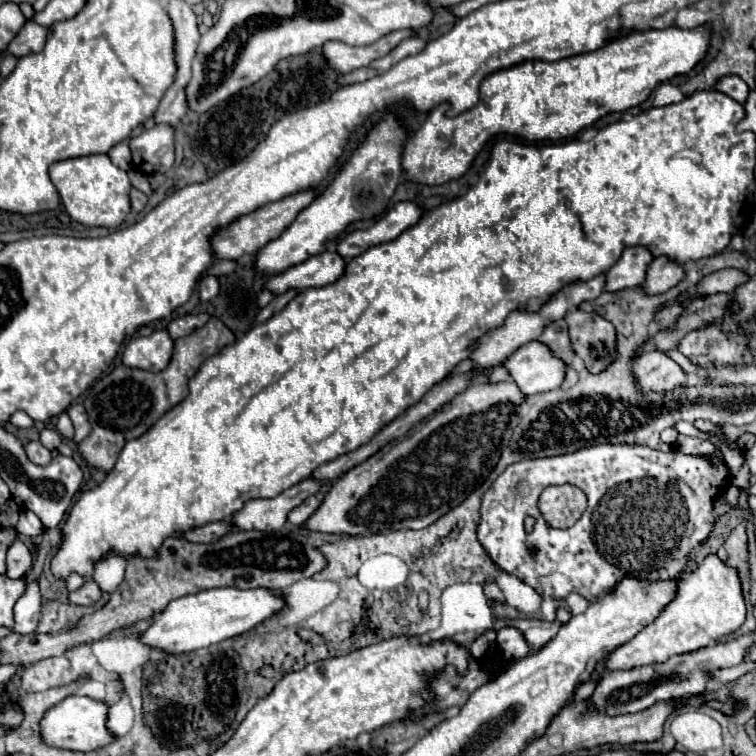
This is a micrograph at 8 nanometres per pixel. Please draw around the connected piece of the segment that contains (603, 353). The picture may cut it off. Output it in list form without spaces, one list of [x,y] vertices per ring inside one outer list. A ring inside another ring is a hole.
[[[580,308],[570,310],[564,320],[568,324],[574,352],[584,360],[592,374],[602,372],[616,356],[614,326],[602,316],[584,312]]]

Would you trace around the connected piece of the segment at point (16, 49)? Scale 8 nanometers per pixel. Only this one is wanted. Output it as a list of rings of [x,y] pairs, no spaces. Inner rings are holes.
[[[28,20],[24,24],[24,28],[20,30],[20,34],[8,44],[4,54],[14,54],[16,58],[22,58],[22,56],[40,52],[46,44],[46,32],[48,32],[46,26],[40,26],[32,20]]]

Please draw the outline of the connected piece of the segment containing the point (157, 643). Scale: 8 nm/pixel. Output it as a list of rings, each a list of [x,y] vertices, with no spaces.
[[[228,586],[204,590],[192,596],[176,598],[162,612],[156,612],[150,618],[150,626],[140,634],[140,640],[150,648],[158,648],[172,654],[194,652],[252,630],[256,624],[268,620],[274,612],[278,612],[282,604],[282,596],[276,596],[266,588],[240,590]]]

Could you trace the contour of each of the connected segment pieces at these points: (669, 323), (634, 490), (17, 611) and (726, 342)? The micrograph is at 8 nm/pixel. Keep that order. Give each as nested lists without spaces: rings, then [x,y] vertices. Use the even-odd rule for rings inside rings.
[[[684,302],[684,304],[674,304],[674,306],[670,306],[670,308],[658,310],[656,316],[654,316],[656,326],[658,326],[658,328],[672,328],[672,326],[678,322],[678,316],[684,312],[686,304],[688,304],[688,302]]]
[[[600,444],[564,456],[520,460],[508,466],[482,496],[478,540],[500,570],[526,582],[540,596],[564,600],[570,592],[576,592],[590,600],[614,590],[622,578],[644,578],[652,572],[666,570],[668,560],[682,560],[690,556],[694,548],[704,544],[704,540],[714,530],[714,500],[722,494],[722,490],[728,488],[728,482],[724,482],[728,476],[730,470],[720,452],[716,452],[712,458],[696,458],[686,456],[676,448],[672,448],[672,452],[660,452],[632,444]],[[556,484],[572,484],[580,488],[588,498],[586,512],[578,524],[568,530],[554,530],[546,526],[544,518],[538,512],[540,492],[546,486]],[[526,516],[532,516],[536,520],[532,532],[524,530]],[[530,548],[536,548],[536,554],[530,554]]]
[[[28,582],[26,592],[18,598],[14,606],[14,622],[16,622],[14,632],[32,634],[40,620],[40,606],[42,606],[42,598],[38,590],[38,582]]]
[[[706,326],[684,336],[678,350],[698,366],[732,366],[744,368],[754,364],[748,352],[746,334],[728,334],[718,326]]]

